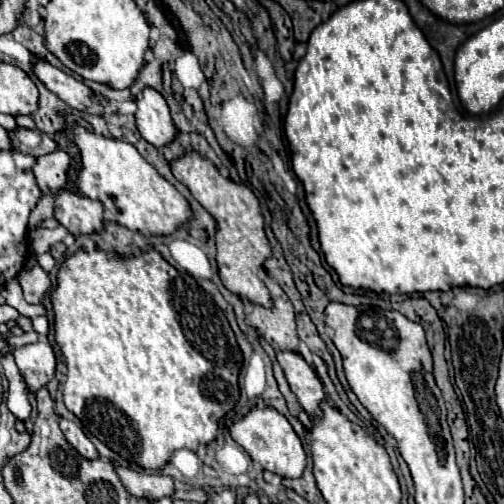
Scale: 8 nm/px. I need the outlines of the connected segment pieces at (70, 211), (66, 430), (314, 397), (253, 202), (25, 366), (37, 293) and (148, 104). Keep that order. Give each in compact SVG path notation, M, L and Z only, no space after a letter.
M69 190L55 196L55 218L75 236L101 232L105 226L103 204Z
M61 418L61 420L59 420L59 426L61 426L61 430L63 430L65 440L67 440L67 442L69 442L81 456L85 456L85 458L89 458L89 460L99 458L95 446L89 442L89 438L85 436L85 432L83 432L77 424L73 424L71 420Z
M277 352L277 360L305 412L311 418L321 418L319 404L325 400L325 390L313 368L301 356L293 356L293 352Z
M191 152L171 164L171 170L179 182L183 182L191 194L201 202L205 210L211 212L211 216L217 220L217 264L219 264L219 276L227 290L233 294L247 298L253 304L259 304L263 308L271 308L273 300L259 278L259 272L263 270L265 260L271 258L271 244L265 236L265 220L259 206L257 196L243 184L237 184L229 178L223 178L219 170L205 160L201 154Z
M47 340L21 346L13 352L13 356L29 390L43 388L55 376L57 360L53 346Z
M35 266L33 270L21 270L19 282L21 282L21 288L23 288L23 296L29 304L41 304L45 294L51 288L49 274L41 266Z
M145 88L143 96L137 100L135 118L141 136L155 148L171 144L179 134L165 98L153 88Z

